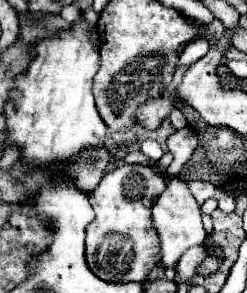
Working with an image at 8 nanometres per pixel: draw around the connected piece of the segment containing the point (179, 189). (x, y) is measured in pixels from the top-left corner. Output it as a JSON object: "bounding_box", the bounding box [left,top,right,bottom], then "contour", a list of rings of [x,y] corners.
{"bounding_box":[152,178,206,268],"contour":[[[172,178],[166,184],[166,190],[158,196],[156,204],[152,206],[152,226],[158,234],[160,240],[160,254],[162,254],[162,266],[164,268],[174,268],[180,260],[180,256],[194,246],[204,244],[206,240],[206,230],[202,226],[202,212],[194,196],[190,194],[188,186],[180,182],[178,178]]]}

